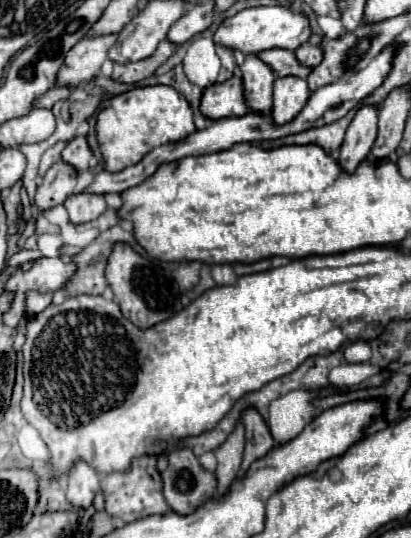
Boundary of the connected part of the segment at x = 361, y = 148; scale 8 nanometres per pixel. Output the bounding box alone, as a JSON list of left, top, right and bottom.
[336,106,378,174]

